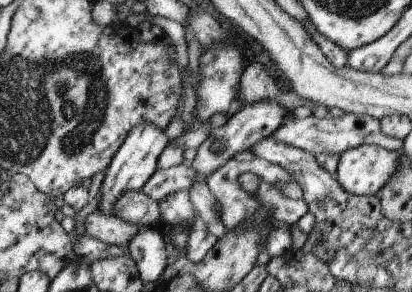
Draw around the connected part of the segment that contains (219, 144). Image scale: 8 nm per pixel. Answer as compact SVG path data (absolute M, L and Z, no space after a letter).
M257 100L253 104L241 107L241 110L228 118L222 126L210 128L209 136L196 148L196 154L190 166L195 172L194 181L205 182L205 178L208 178L209 174L213 174L217 168L221 168L235 154L248 150L253 144L257 144L263 138L273 134L289 115L290 113L275 100Z

